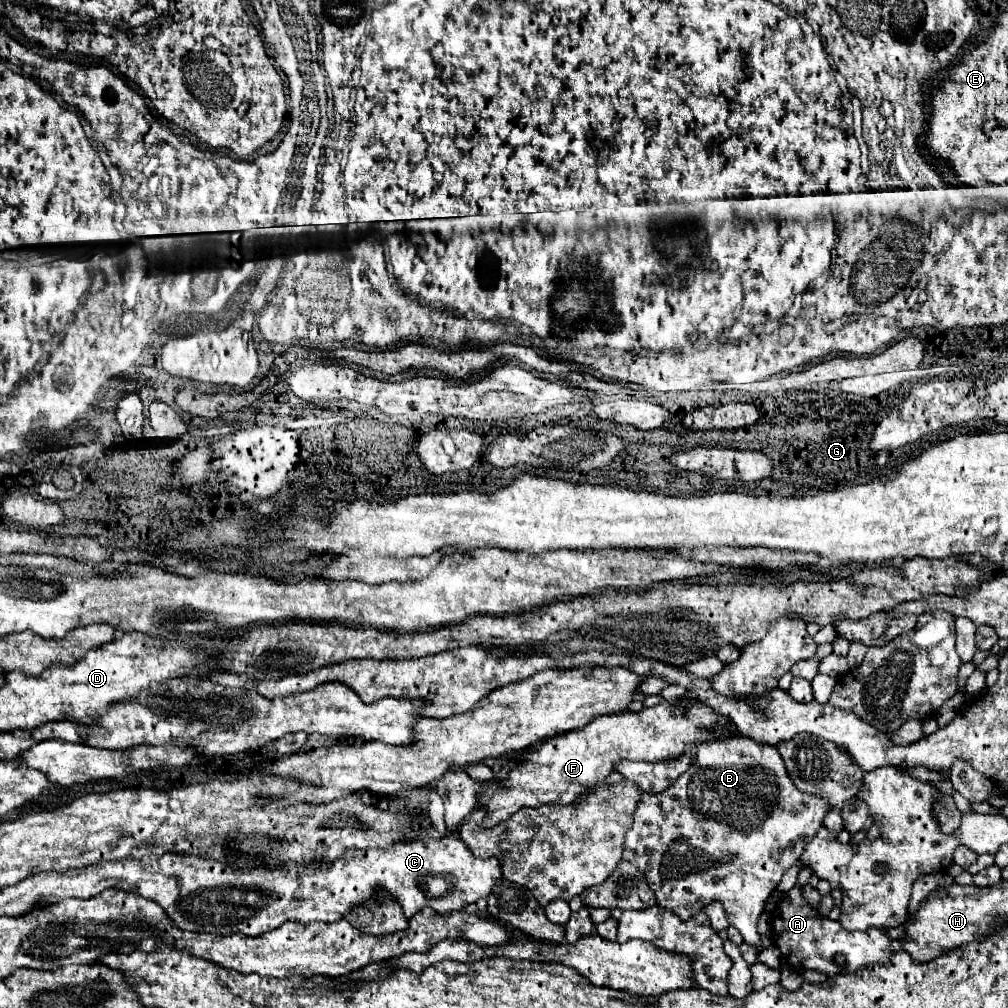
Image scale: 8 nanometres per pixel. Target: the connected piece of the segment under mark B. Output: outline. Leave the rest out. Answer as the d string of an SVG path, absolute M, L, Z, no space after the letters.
M735 736L735 740L711 740L711 744L701 744L697 748L693 764L689 766L687 772L683 772L683 776L679 776L679 780L675 780L675 784L671 784L661 794L641 794L641 800L639 800L639 804L635 808L635 814L633 814L633 818L635 818L633 826L631 826L631 830L627 832L627 838L625 838L623 858L629 860L633 866L637 866L645 874L651 890L657 896L657 904L667 908L667 910L671 910L671 912L675 912L681 920L691 918L693 914L703 910L707 904L717 900L717 902L723 904L723 908L727 912L727 918L729 918L729 924L735 926L741 932L741 936L747 940L747 944L759 944L757 918L763 912L765 902L769 900L769 896L773 894L777 884L781 882L783 872L787 868L791 868L799 860L799 856L803 854L805 846L813 840L817 830L823 826L823 818L825 818L827 812L829 812L829 806L827 806L827 802L823 798L809 796L809 794L799 792L795 788L795 784L787 776L785 764L783 764L783 760L781 760L781 756L779 756L775 746L759 744L759 742L755 742L751 738L745 738L745 736Z

